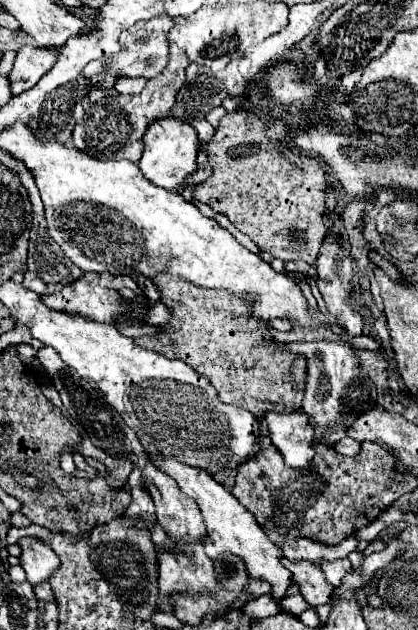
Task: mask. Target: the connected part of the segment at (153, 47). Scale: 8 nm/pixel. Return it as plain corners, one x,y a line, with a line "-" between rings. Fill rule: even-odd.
158,16
152,20
142,20
136,22
134,26
130,26
128,30
124,30
124,34
120,34
120,54
114,54
112,58
102,58
96,62
90,62
84,68
84,76
88,78
88,92
90,88
96,84
102,84
106,88
114,86
116,78
120,74
124,76
144,76
144,78
156,78
156,74
160,74
160,70
164,68
164,62
168,62
168,30
172,28
172,20
170,16

